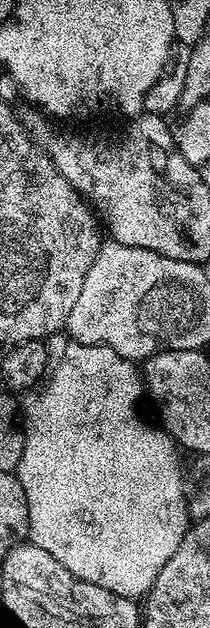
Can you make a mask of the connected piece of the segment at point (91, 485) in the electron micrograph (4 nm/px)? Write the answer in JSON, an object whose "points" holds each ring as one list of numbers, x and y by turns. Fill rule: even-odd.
{"points":[[74,342,68,343,68,348,64,350,59,356,59,361,55,364,55,369,53,367,50,369,49,375,46,377,47,385,39,392,39,397,32,402,31,405,26,405,25,411,22,413,21,419,23,422,23,433,25,434,25,450,21,450,21,462,19,463,17,469,17,477,24,488,25,492,25,502,28,504,28,532,30,543,41,546,41,550,49,550,49,554,53,554,53,558,57,558,59,562,67,570,72,572,77,578,81,578,85,582,93,582,93,586,101,586,105,590,113,590,113,594,121,594,122,596,129,596,132,598,143,598,146,597,150,592,151,587,154,586,155,580,158,578,158,572,169,558,173,557,173,552,177,550,177,546,180,546,182,536,186,534,189,527,189,513,188,513,188,501,189,496,183,493,183,468,179,465,179,455,181,455,180,449,177,447,174,440,163,431,162,427,156,426,154,423,146,424,141,417,135,416,135,408,131,404,110,404,107,401,107,395,110,392,127,392,131,388,131,380,127,377,127,368,129,368,128,361,122,358,115,358,115,361,107,368,107,359,113,356,111,349,102,347,98,344,76,344]]}

